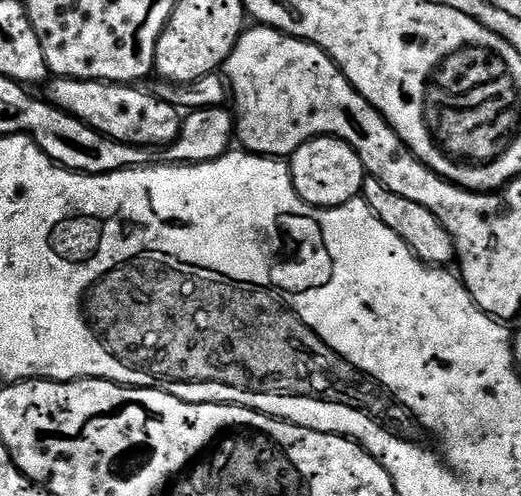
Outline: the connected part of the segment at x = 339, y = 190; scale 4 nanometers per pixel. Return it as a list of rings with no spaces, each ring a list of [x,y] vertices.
[[[313,137],[296,149],[288,162],[299,199],[317,209],[339,207],[361,197],[361,188],[367,176],[365,168],[354,149],[338,137]]]

